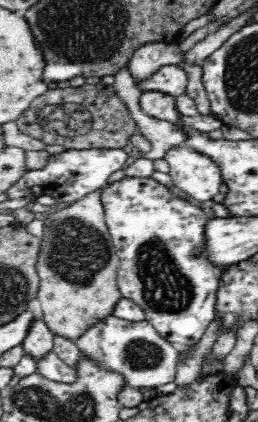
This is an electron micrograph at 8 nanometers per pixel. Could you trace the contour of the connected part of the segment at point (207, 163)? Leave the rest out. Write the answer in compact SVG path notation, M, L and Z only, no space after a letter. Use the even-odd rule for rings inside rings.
M181 144L165 151L162 159L169 163L171 167L169 174L176 185L187 191L191 199L197 203L214 200L215 195L219 195L219 191L221 191L221 185L226 183L221 167L211 156L202 154L195 148Z

